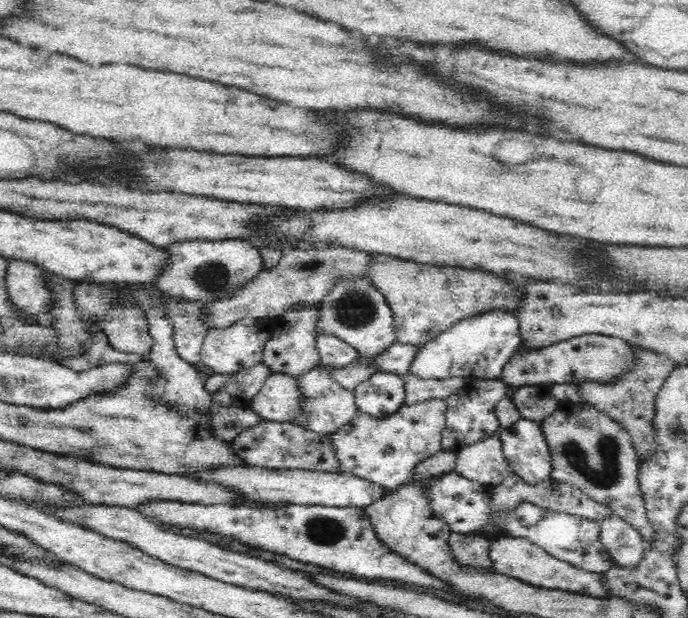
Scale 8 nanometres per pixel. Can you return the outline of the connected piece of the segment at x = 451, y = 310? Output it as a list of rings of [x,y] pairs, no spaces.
[[[372,253],[366,272],[373,285],[386,296],[386,301],[394,313],[396,342],[414,347],[421,347],[432,341],[457,322],[479,314],[490,313],[493,310],[510,313],[518,318],[522,302],[526,299],[526,288],[521,286],[519,281],[510,281],[486,271],[407,261],[386,254]]]

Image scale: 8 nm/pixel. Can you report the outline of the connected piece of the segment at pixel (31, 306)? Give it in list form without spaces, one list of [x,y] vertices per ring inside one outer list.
[[[10,259],[7,268],[6,285],[9,299],[25,312],[24,320],[43,321],[50,294],[44,289],[42,269],[26,261]]]

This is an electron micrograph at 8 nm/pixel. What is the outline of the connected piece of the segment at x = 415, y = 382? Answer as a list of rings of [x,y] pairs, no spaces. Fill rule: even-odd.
[[[406,373],[402,377],[406,389],[405,404],[408,406],[427,400],[447,399],[458,392],[467,380],[464,377],[452,377],[444,381],[424,381],[422,378],[411,376],[410,373]]]

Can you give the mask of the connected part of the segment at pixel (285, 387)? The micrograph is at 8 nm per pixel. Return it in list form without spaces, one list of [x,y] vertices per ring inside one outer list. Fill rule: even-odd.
[[[272,373],[247,404],[260,420],[288,422],[298,407],[298,379]]]

